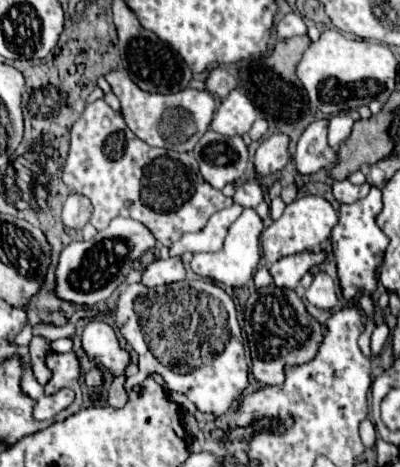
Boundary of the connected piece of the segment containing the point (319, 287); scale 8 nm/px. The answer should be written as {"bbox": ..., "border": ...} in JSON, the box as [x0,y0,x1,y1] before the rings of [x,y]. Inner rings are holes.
{"bbox":[304,271,338,309],"border":[[[318,271],[314,275],[312,285],[306,289],[304,297],[316,305],[318,309],[332,309],[338,303],[338,295],[336,295],[336,285],[332,281],[332,277],[324,271]]]}

